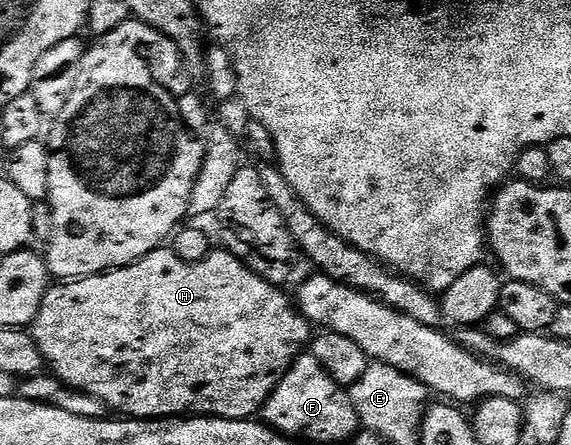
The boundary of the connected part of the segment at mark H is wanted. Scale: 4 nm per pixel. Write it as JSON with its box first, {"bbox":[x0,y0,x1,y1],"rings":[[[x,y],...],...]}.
{"bbox":[30,248,313,420],"rings":[[[160,248],[149,252],[143,258],[120,270],[106,270],[103,274],[94,274],[88,278],[77,278],[55,284],[47,291],[35,321],[30,327],[30,334],[35,338],[44,363],[50,373],[75,390],[89,396],[97,396],[107,405],[108,411],[126,416],[131,420],[162,420],[176,416],[210,416],[212,418],[242,418],[251,420],[262,411],[265,400],[277,388],[277,384],[287,375],[295,359],[308,349],[313,337],[313,327],[302,314],[296,303],[282,294],[280,287],[267,282],[226,248],[212,249],[200,262],[186,262],[175,255],[174,249]]]}

